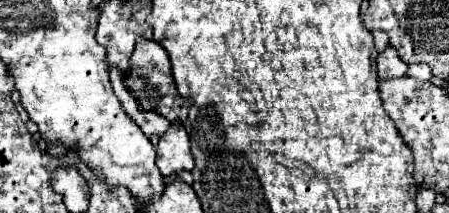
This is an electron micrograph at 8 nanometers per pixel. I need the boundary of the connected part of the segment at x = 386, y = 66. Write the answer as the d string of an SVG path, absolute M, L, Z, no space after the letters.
M391 45L377 55L377 73L379 79L391 79L391 77L403 77L407 71L407 65L399 59L397 51L391 49Z

